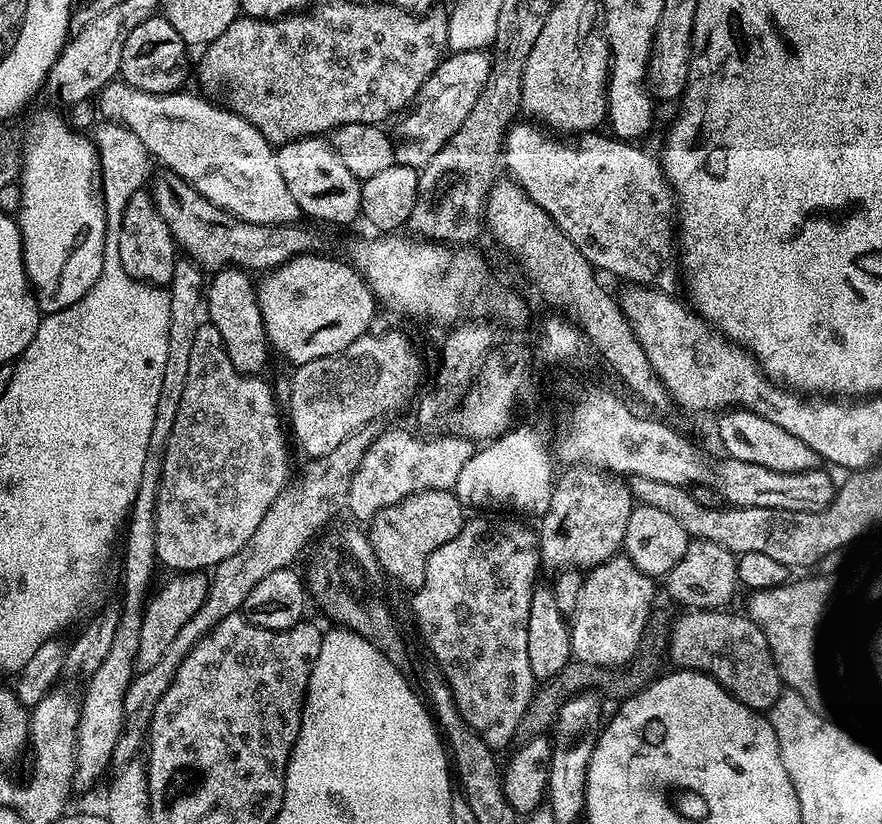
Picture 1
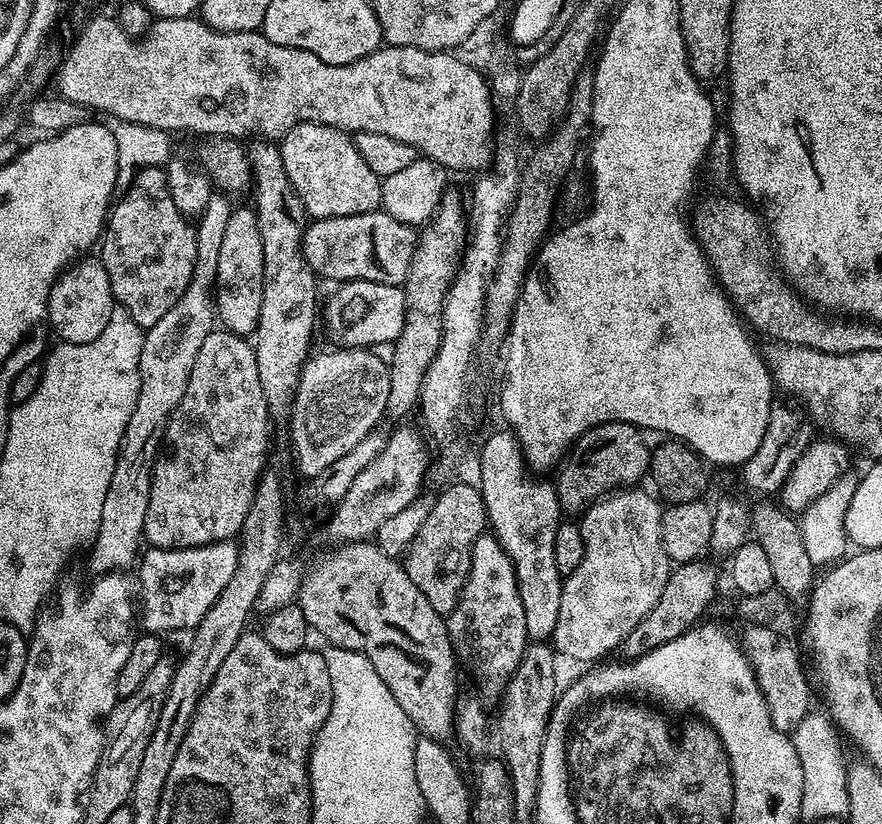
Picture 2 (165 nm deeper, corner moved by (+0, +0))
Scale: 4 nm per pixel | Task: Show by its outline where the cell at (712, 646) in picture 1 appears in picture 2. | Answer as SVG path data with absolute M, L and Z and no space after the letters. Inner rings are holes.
M749 627L742 639L744 655L752 663L756 672L756 684L766 698L766 706L770 714L770 722L780 732L791 733L806 718L812 704L812 690L808 686L808 678L804 674L804 666L800 662L800 652L775 627Z

